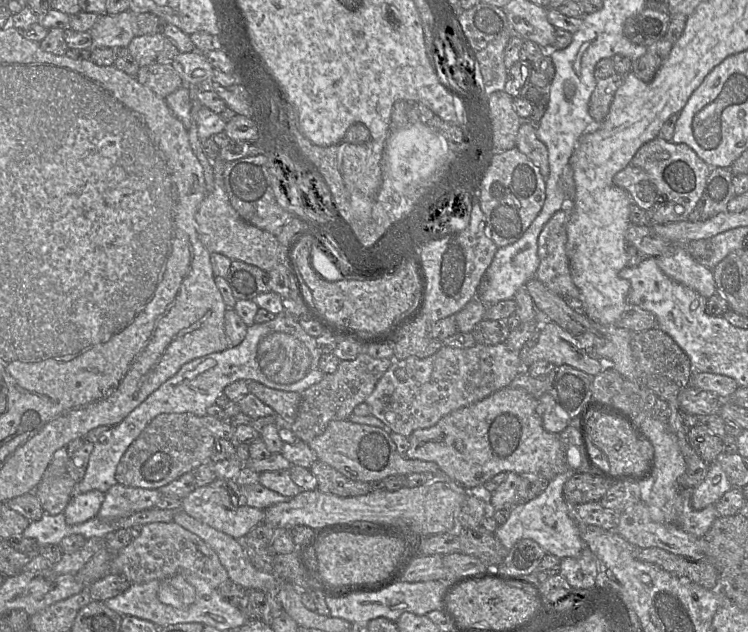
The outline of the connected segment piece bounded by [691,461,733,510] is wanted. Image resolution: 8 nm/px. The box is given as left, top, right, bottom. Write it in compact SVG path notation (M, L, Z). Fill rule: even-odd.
M715 461L709 464L705 479L693 488L691 505L695 510L715 505L732 487L721 465Z

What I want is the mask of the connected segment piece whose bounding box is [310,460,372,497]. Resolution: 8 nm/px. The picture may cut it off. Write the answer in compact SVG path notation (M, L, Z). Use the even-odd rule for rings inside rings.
M316 460L310 471L317 478L317 489L341 497L365 495L372 491L370 483L347 478L330 465Z

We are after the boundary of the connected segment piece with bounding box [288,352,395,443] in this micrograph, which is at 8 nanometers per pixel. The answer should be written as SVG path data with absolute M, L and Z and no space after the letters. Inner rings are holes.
M361 352L353 360L341 360L335 372L325 374L322 380L310 386L301 394L297 415L293 422L288 425L296 438L308 443L321 435L329 422L349 419L353 414L353 409L358 404L365 402L378 380L394 360L394 353L392 358L377 359L367 352Z

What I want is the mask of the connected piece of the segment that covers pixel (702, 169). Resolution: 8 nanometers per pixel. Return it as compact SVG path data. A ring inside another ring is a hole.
M660 136L645 143L630 163L614 176L614 183L625 189L632 200L645 210L651 224L684 221L695 209L711 168L686 144L666 141Z

